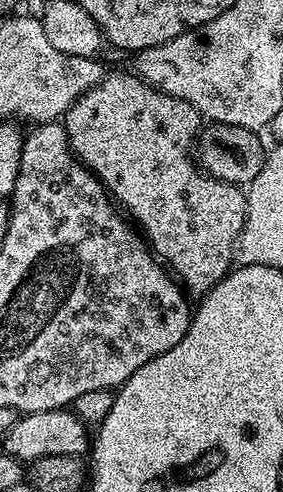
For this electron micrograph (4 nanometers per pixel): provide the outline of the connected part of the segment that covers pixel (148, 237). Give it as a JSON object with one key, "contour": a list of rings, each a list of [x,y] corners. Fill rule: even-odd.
{"contour":[[[122,71],[115,75],[103,74],[94,88],[84,92],[66,110],[66,136],[75,157],[98,178],[110,198],[133,220],[155,256],[177,276],[191,296],[201,297],[232,270],[236,244],[246,220],[246,191],[237,183],[207,175],[198,166],[192,152],[204,120],[196,108],[188,101],[158,91],[137,74],[129,74]]]}

